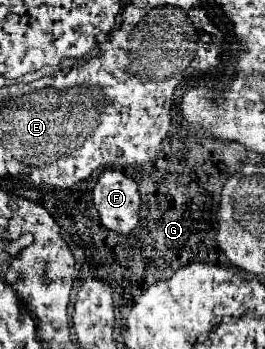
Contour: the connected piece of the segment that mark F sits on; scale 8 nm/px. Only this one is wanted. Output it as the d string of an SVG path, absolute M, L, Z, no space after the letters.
M104 170L94 188L94 204L102 224L119 234L132 233L140 220L138 186L120 170Z

